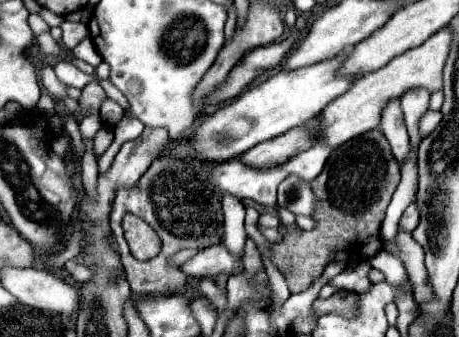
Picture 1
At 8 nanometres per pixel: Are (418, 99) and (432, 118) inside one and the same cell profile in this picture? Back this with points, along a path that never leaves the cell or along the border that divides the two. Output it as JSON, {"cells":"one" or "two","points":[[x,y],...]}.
{"cells":"two","points":[[423,139],[418,129],[418,123],[420,122],[420,119],[425,115],[425,113],[428,111],[428,109]]}

